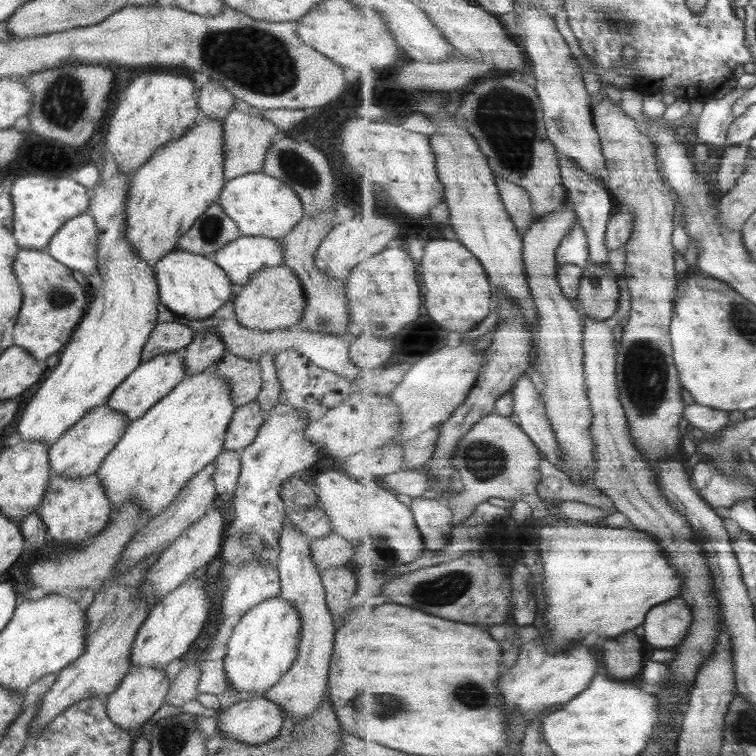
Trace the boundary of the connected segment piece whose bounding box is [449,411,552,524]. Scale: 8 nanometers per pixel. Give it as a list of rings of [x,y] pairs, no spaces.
[[[495,411],[483,418],[460,443],[453,463],[465,484],[462,492],[449,498],[456,516],[454,524],[471,517],[480,504],[494,497],[528,502],[536,519],[546,518],[552,512],[552,508],[538,494],[538,484],[542,480],[542,450],[509,416],[502,416]]]

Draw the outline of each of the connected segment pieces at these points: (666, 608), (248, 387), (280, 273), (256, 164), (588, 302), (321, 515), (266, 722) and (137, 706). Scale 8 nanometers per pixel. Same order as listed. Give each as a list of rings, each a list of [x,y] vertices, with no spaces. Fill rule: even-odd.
[[[683,597],[655,607],[645,622],[644,638],[656,648],[676,648],[691,634],[695,614]]]
[[[225,353],[216,367],[215,373],[225,378],[231,388],[230,397],[234,406],[257,400],[262,384],[261,366],[258,362]]]
[[[268,266],[255,272],[233,299],[237,321],[250,330],[280,330],[298,326],[307,298],[296,273],[288,266]]]
[[[236,108],[228,112],[223,122],[224,132],[224,181],[249,172],[260,172],[263,169],[265,156],[272,139],[278,132],[278,127],[266,119],[262,119],[258,112],[240,112]]]
[[[590,264],[585,269],[585,278],[579,300],[586,316],[600,322],[610,320],[620,302],[620,284],[614,268],[609,264]]]
[[[318,504],[302,510],[289,510],[287,518],[295,528],[310,540],[326,536],[332,531],[327,514]]]
[[[266,697],[242,700],[215,716],[226,737],[244,744],[266,744],[283,732],[285,712]]]
[[[132,667],[132,670],[122,679],[118,688],[107,696],[107,715],[114,725],[120,729],[135,734],[138,727],[148,722],[151,716],[166,702],[171,682],[165,675],[165,669],[152,667]]]

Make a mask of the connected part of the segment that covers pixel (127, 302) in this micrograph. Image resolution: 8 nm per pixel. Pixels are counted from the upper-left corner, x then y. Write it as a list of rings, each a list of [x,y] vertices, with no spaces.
[[[119,172],[112,179],[96,184],[90,190],[88,213],[94,218],[99,228],[97,247],[97,271],[102,277],[102,284],[94,293],[94,300],[87,305],[86,312],[72,333],[72,340],[65,344],[60,361],[54,371],[40,384],[20,416],[17,432],[21,440],[54,444],[69,428],[72,428],[87,412],[105,404],[112,391],[126,380],[126,377],[142,362],[143,346],[158,323],[160,313],[159,286],[152,276],[152,268],[144,263],[126,236],[125,202],[130,188],[130,174]]]

